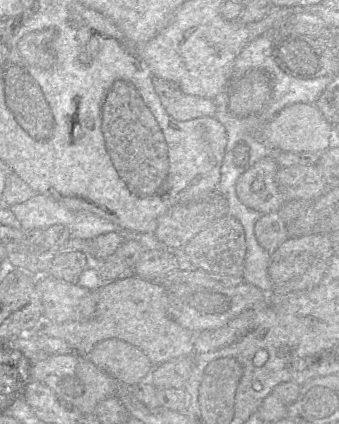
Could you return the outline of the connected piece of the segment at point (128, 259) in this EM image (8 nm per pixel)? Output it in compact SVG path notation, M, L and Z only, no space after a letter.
M124 241L114 254L104 260L97 260L98 279L103 283L110 283L127 275L134 275L134 266L145 251L137 241Z

